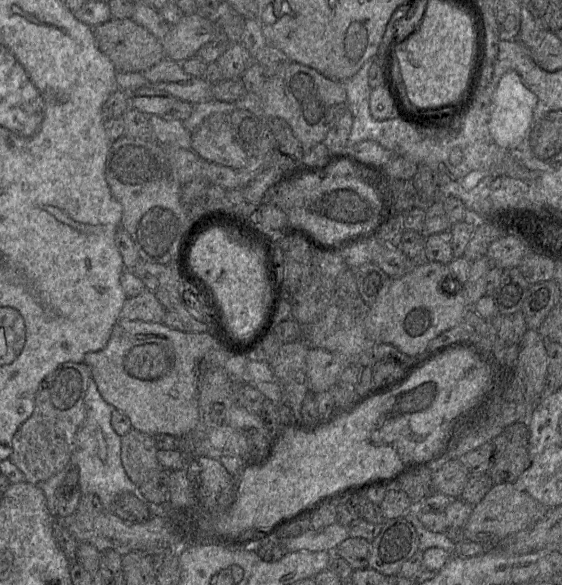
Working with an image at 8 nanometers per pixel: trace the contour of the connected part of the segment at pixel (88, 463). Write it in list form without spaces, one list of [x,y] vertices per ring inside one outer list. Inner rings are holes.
[[[92,377],[88,383],[84,403],[85,419],[76,434],[75,448],[69,463],[52,477],[36,484],[42,490],[52,514],[56,491],[63,484],[76,485],[82,493],[95,494],[104,511],[109,511],[116,495],[123,492],[137,493],[137,486],[130,480],[121,462],[121,436],[111,425],[111,414],[115,408],[103,399]]]

